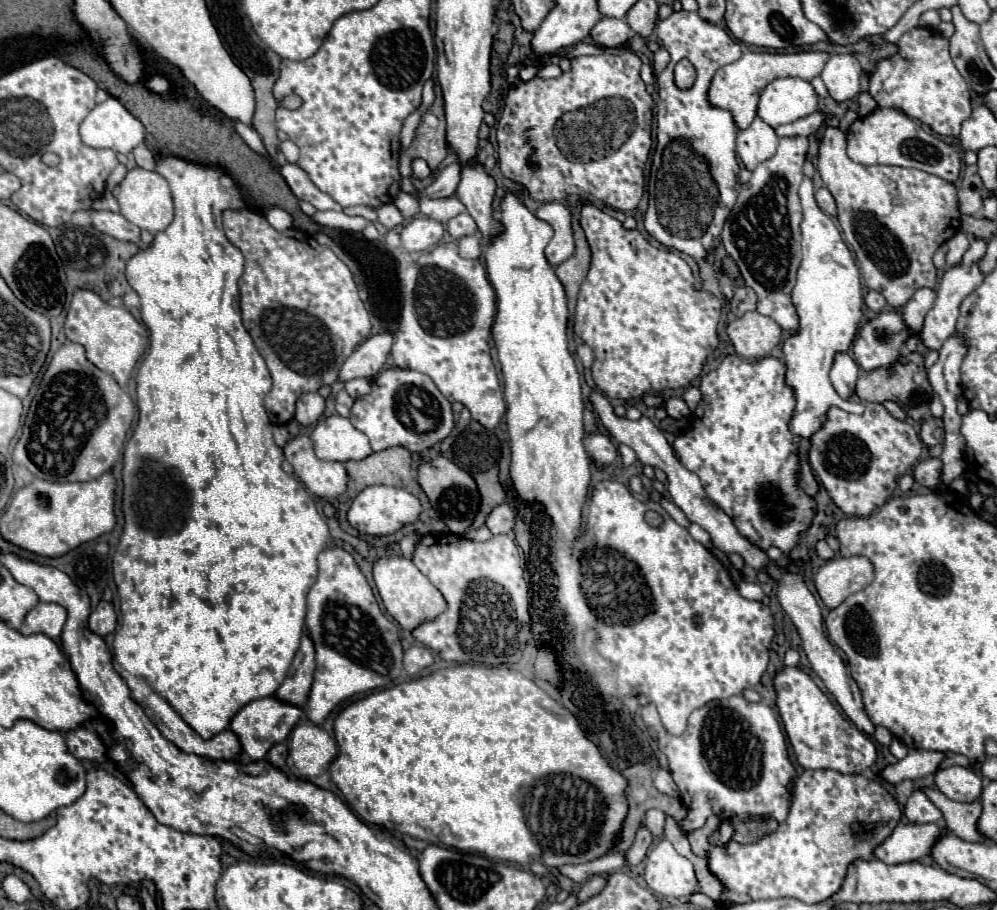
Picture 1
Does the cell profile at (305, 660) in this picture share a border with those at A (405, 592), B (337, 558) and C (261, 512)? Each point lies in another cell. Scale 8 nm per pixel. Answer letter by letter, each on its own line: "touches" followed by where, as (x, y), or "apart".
A: apart
B: touches (315, 665)
C: touches (290, 662)

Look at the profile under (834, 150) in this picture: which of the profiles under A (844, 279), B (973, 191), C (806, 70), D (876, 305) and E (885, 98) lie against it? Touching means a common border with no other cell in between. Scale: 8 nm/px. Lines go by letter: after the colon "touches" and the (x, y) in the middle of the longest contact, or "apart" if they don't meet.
A: touches (851, 250)
B: touches (957, 199)
C: apart
D: touches (881, 294)
E: apart

